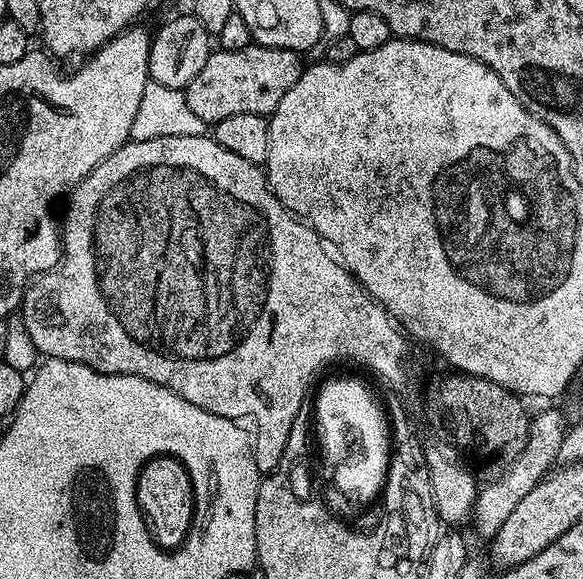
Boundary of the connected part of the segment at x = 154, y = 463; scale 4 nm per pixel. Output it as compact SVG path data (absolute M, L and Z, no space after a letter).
M169 454L152 456L143 461L143 464L137 466L134 472L137 483L135 485L136 506L140 508L139 520L141 520L141 529L146 530L146 536L150 537L151 543L160 548L162 554L168 557L180 557L167 547L177 545L183 537L192 539L194 535L194 525L197 525L198 501L196 484L192 482L192 469L189 469L187 463L183 463L178 457L172 457Z

